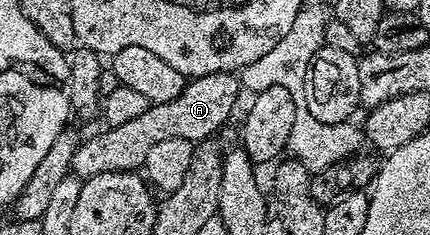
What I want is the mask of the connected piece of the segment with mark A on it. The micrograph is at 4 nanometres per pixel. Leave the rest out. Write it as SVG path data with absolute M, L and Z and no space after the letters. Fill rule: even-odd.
M231 71L190 78L177 99L152 104L140 117L124 123L122 127L103 127L92 137L84 136L73 154L71 173L79 179L106 173L134 173L142 170L145 155L149 155L149 150L164 139L189 139L192 143L198 143L214 138L215 132L230 119L239 101L239 93L240 78Z

